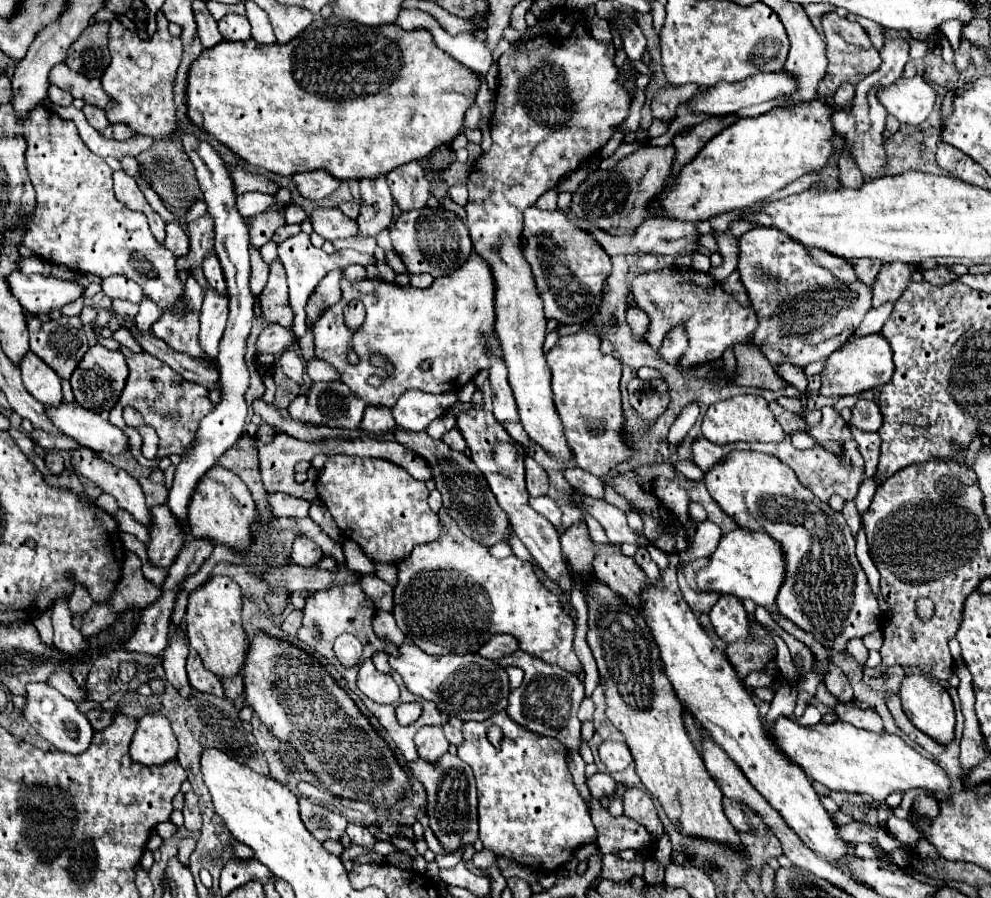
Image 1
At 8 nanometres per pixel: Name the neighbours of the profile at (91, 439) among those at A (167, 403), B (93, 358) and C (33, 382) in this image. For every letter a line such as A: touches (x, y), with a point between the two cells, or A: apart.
A: touches (117, 426)
B: touches (85, 408)
C: touches (54, 405)

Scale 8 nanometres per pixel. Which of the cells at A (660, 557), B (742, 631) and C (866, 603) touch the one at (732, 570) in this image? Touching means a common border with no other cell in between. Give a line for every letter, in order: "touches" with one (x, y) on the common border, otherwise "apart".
A: apart
B: touches (732, 595)
C: touches (781, 554)

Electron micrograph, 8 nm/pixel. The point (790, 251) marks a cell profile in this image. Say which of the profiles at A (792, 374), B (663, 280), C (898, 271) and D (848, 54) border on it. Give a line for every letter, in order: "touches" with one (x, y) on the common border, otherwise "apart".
A: touches (790, 364)
B: touches (755, 321)
C: touches (872, 296)
D: apart

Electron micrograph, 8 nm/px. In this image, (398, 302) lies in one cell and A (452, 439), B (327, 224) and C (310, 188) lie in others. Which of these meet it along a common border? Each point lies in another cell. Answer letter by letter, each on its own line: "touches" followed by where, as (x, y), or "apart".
A: apart
B: apart
C: apart

